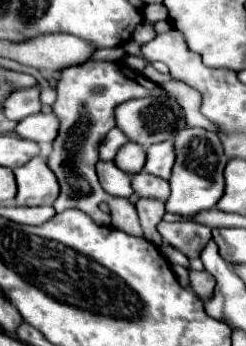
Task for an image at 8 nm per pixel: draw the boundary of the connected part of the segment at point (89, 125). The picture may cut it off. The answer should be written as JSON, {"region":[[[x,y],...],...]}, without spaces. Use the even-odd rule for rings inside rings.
{"region":[[[89,61],[89,63],[71,65],[62,70],[61,80],[56,86],[57,100],[52,106],[53,112],[61,121],[61,127],[59,127],[57,139],[53,141],[53,151],[47,159],[51,171],[57,175],[59,185],[61,185],[61,193],[57,201],[53,203],[57,213],[67,211],[67,209],[81,209],[83,213],[93,217],[93,207],[97,207],[99,203],[107,203],[111,225],[119,225],[125,233],[135,235],[135,237],[143,235],[135,207],[127,199],[117,199],[117,197],[111,199],[111,195],[107,195],[101,189],[97,175],[95,175],[95,163],[99,161],[97,157],[99,143],[105,139],[107,131],[115,127],[113,109],[119,103],[125,103],[131,99],[155,97],[155,95],[165,93],[159,85],[151,81],[147,81],[147,85],[149,87],[141,85],[141,77],[135,77],[135,81],[129,79],[117,63]],[[98,87],[101,87],[103,91],[93,93],[93,88]]]}

